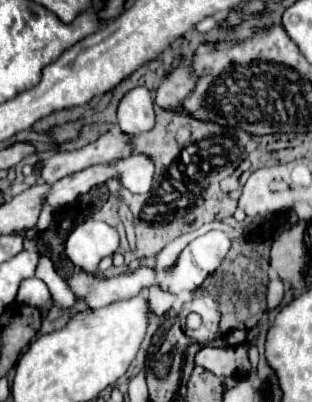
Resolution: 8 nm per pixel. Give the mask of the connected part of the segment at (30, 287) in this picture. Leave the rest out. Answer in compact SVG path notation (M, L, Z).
M37 277L25 279L21 283L19 293L17 293L17 303L39 309L39 311L45 311L49 321L55 321L55 319L59 319L63 315L63 309L53 301L47 285Z

